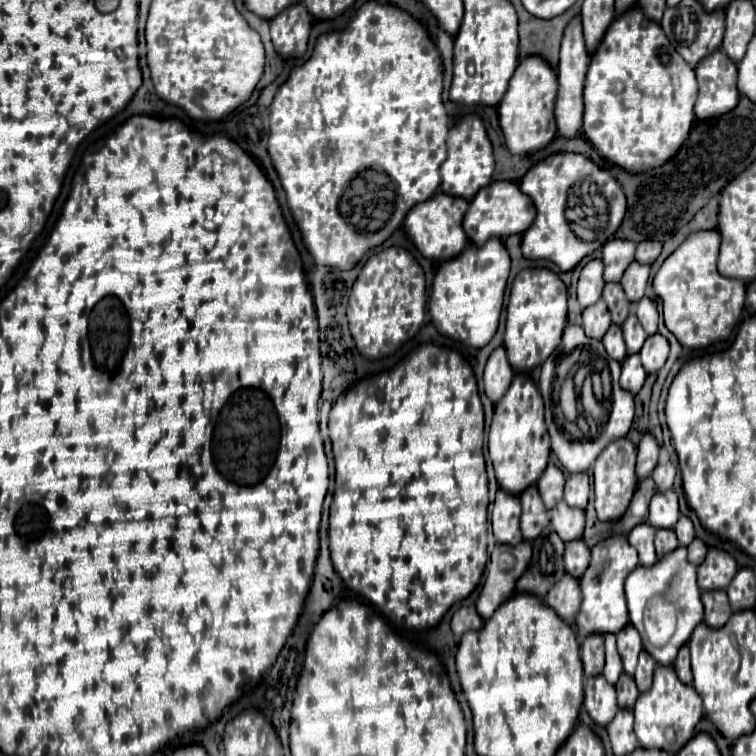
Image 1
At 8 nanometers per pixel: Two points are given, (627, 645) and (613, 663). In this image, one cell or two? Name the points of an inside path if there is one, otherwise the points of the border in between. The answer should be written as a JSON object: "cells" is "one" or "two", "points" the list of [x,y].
{"cells":"two","points":[[616,633],[616,645],[621,660],[623,661],[624,673]]}

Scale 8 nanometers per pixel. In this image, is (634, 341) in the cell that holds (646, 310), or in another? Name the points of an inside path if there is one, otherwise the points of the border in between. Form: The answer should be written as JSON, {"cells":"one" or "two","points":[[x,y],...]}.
{"cells":"two","points":[[633,310],[636,314],[636,317],[639,319],[640,325],[643,326],[645,332],[648,335]]}

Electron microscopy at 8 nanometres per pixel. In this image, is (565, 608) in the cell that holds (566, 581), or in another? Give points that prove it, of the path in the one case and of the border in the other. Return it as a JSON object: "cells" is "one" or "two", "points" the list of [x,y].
{"cells":"one","points":[[568,604]]}

